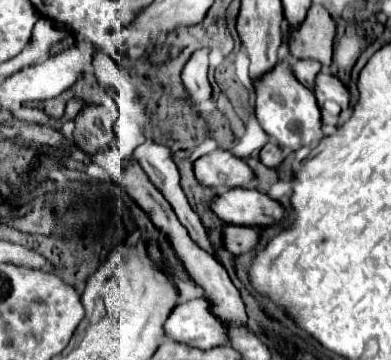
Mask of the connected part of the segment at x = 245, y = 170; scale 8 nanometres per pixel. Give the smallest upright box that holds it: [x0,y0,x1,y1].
[195,148,253,188]

